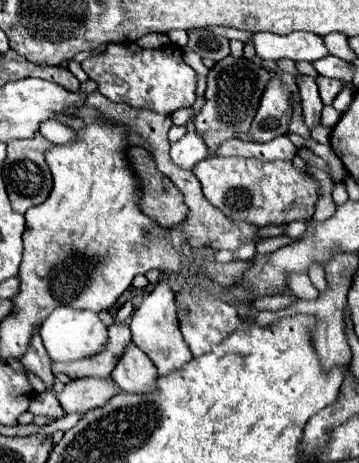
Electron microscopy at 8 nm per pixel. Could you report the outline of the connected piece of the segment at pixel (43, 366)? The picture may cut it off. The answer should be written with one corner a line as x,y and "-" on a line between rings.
34,331
32,341
30,341
30,345
28,345
28,351
26,351
26,355
20,357
20,363
22,363
28,371
36,373
40,379
44,379
44,381
52,387
52,381
54,381
54,375
52,375
52,371
50,371
50,363
52,363
52,361
50,361
50,357
48,357
48,353
46,353
46,349
44,349
44,345
42,345
42,339
40,339
38,331

